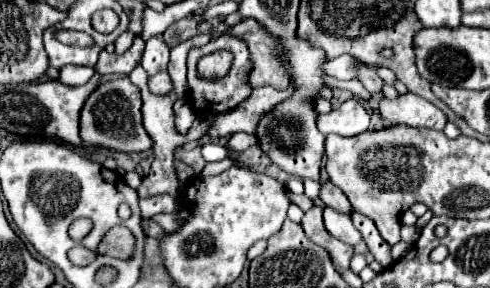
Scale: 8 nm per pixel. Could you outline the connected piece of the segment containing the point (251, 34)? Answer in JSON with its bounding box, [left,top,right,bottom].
[229,19,287,89]

